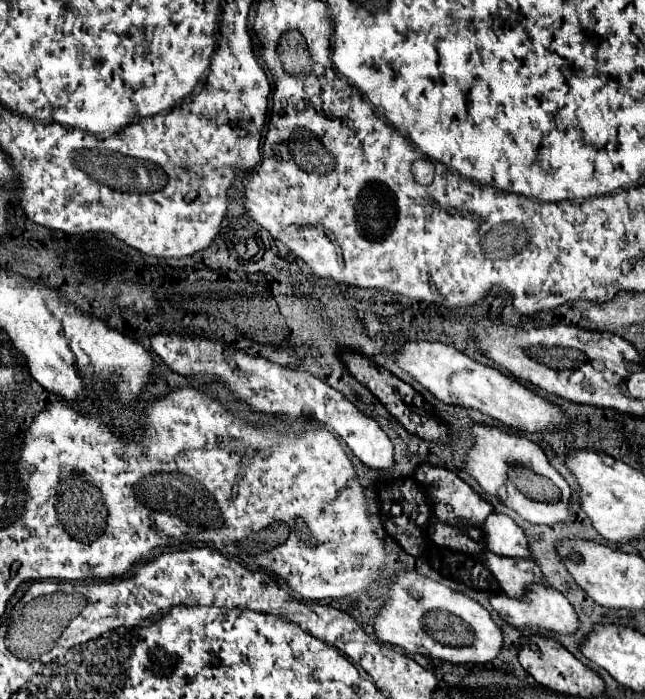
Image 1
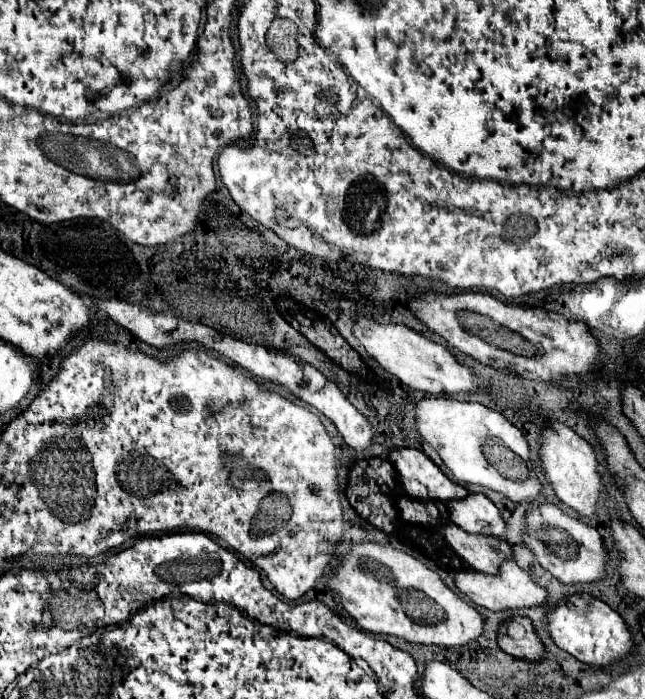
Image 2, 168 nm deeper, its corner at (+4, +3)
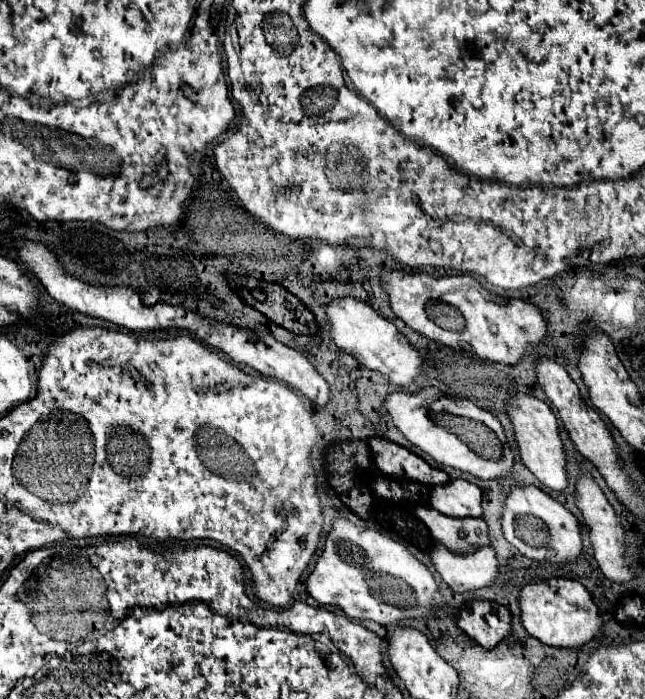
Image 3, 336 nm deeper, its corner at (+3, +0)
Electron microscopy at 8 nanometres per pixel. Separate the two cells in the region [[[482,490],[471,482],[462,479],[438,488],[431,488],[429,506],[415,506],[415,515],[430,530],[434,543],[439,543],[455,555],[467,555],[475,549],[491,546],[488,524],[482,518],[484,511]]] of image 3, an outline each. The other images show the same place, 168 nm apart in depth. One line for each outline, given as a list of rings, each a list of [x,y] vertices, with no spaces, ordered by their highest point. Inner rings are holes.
[[[456,478],[448,485],[431,488],[429,506],[448,517],[482,518],[482,493],[476,484]]]
[[[415,506],[415,515],[430,530],[434,543],[439,543],[455,555],[467,555],[475,549],[491,546],[488,524],[481,518],[448,517],[431,506]]]

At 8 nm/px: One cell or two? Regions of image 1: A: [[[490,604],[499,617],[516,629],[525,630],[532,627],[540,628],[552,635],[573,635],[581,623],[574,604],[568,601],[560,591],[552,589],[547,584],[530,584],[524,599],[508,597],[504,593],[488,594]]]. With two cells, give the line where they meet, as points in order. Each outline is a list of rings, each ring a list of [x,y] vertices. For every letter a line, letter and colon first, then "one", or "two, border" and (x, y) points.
A: one

